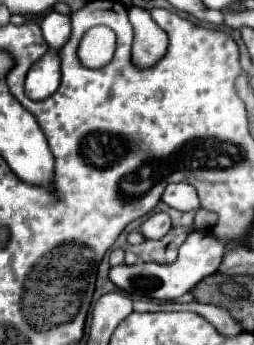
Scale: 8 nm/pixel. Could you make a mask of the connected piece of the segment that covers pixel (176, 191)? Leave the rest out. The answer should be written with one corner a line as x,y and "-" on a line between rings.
179,182
179,184
169,184
161,196
161,200
181,212
191,212
191,210
199,210
199,198
197,192
191,184

